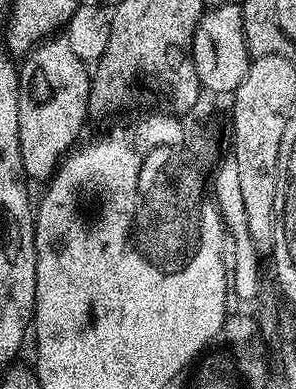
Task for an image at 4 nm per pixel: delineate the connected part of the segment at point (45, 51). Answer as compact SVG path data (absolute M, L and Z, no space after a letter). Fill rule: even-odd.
M63 34L36 44L22 61L19 68L22 81L19 89L19 145L28 181L50 180L60 160L76 147L79 131L89 120L87 103L91 77L88 65L76 55Z

